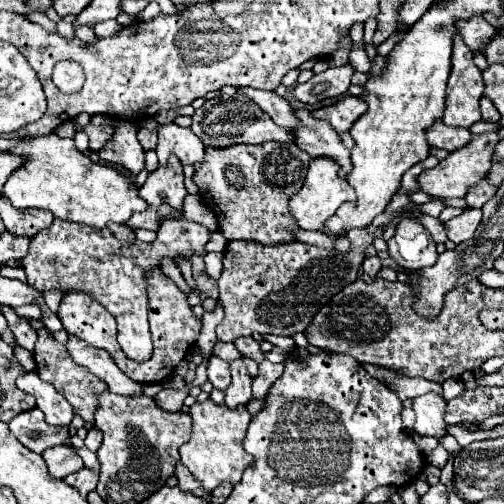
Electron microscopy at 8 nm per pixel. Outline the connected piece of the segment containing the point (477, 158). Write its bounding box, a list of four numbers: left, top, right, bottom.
[418,124,500,198]

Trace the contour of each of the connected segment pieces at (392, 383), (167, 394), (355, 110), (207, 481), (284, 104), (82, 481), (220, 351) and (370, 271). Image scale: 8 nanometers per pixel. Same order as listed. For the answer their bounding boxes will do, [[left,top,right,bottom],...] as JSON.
[[364,364,442,400],[154,387,190,412],[312,96,368,148],[180,400,254,492],[238,86,296,128],[64,468,98,498],[212,340,241,362],[362,256,382,276]]

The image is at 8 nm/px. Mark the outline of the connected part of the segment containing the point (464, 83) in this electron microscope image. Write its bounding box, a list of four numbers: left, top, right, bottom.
[444,36,482,128]

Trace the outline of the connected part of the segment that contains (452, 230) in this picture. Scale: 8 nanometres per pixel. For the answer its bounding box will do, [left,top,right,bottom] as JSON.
[444,208,482,244]

